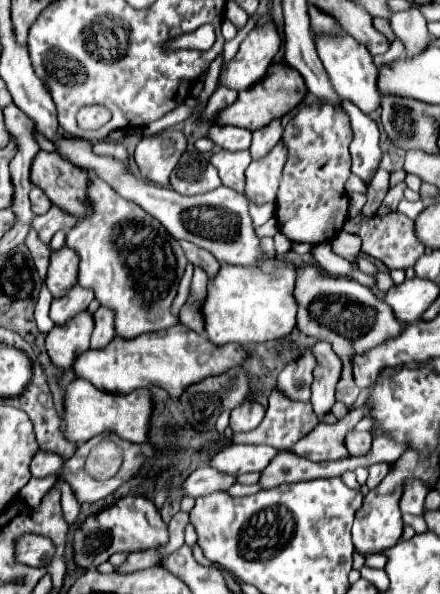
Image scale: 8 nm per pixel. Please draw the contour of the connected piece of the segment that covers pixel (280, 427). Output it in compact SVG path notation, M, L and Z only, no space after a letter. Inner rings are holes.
M278 390L270 394L268 402L266 418L256 430L246 434L232 434L236 444L268 444L278 450L286 450L320 422L312 412L310 402L288 400Z

